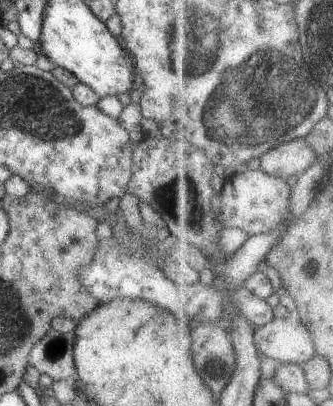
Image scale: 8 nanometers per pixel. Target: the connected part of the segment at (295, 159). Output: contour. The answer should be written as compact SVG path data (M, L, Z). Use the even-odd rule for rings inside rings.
M304 138L279 145L266 152L261 159L261 168L276 177L300 176L316 161L317 151Z

